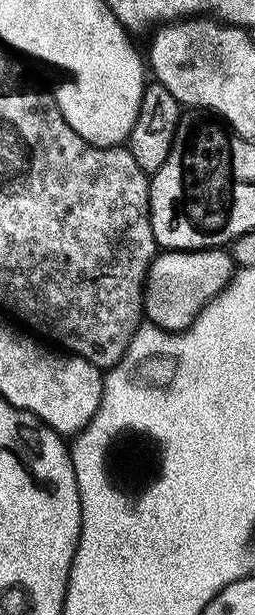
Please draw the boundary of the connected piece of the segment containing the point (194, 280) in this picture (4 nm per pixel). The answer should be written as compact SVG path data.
M227 248L166 249L157 252L144 280L144 317L167 333L189 329L194 319L228 286L234 272L232 254Z

